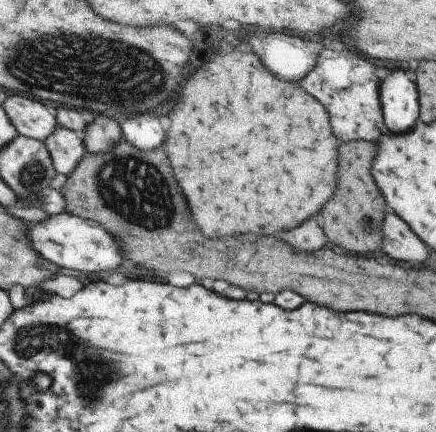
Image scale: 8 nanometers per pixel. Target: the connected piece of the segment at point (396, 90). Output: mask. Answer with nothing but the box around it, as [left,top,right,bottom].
[378,70,418,134]

